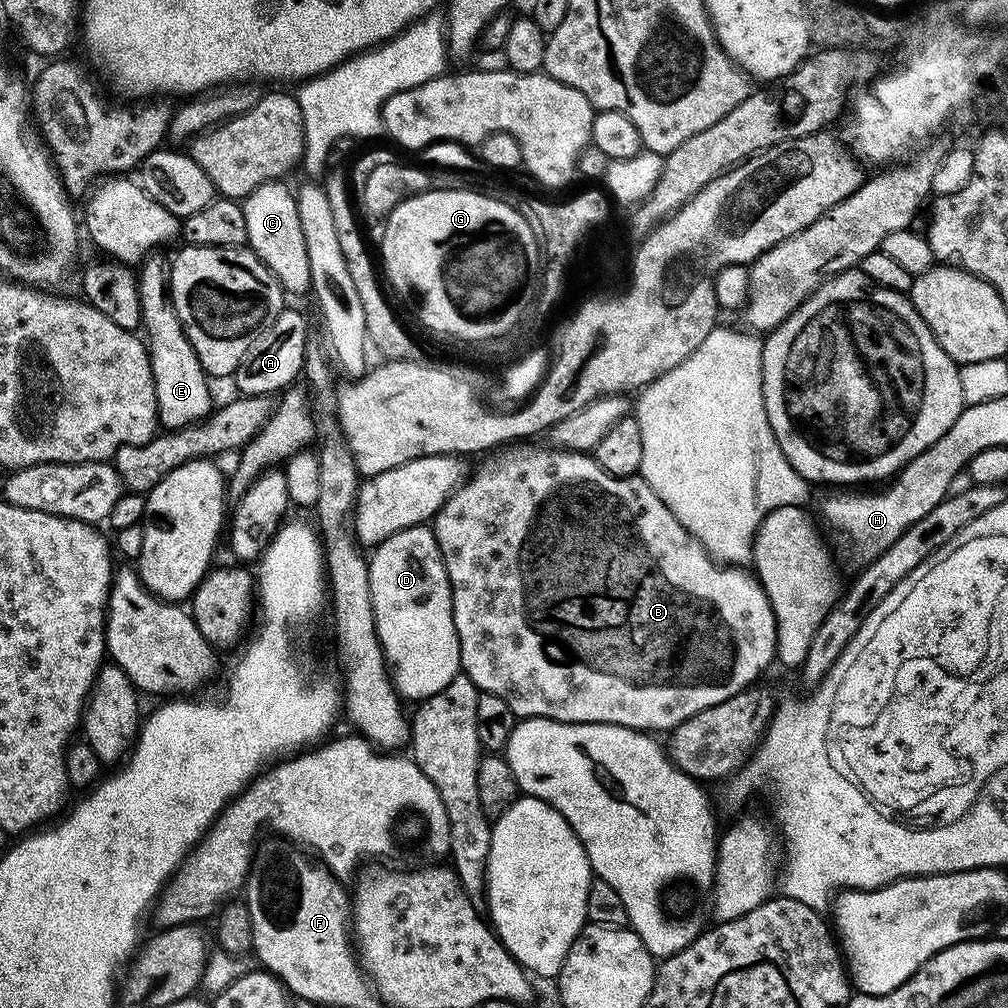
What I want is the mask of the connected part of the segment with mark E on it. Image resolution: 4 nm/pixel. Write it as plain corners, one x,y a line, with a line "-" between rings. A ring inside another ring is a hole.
145,259
142,264
144,269
138,272
142,306
140,322
143,335
146,337
152,385
156,391
158,420
165,429
175,430
184,427
185,424
194,424
197,420
203,420
208,415
213,407
212,396
208,393
210,377
205,372
198,354
192,349
182,322
174,310
165,265
163,268
158,261
152,259

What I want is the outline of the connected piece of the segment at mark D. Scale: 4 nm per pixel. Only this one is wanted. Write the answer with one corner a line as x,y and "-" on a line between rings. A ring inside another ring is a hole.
428,526
404,528
375,545
371,552
368,560
370,598
392,683
405,701
429,700
460,672
452,587
436,533

